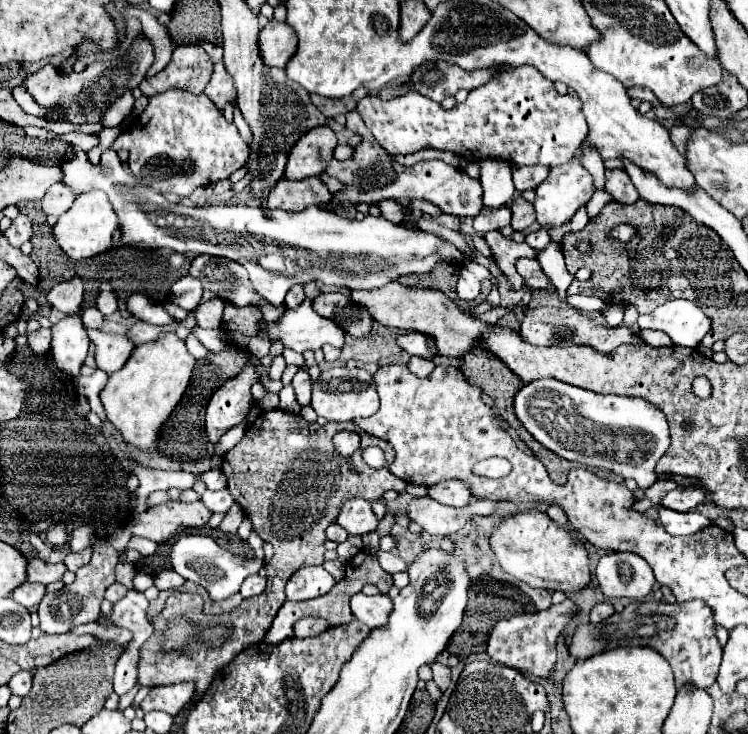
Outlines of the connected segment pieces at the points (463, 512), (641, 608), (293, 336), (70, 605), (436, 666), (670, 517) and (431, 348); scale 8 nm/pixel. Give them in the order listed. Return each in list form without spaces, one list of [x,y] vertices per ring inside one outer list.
[[[428,495],[412,499],[408,505],[408,517],[416,521],[430,535],[440,535],[440,537],[460,531],[464,523],[470,519],[470,515],[472,515],[470,507],[464,509],[448,507],[430,499]]]
[[[634,601],[628,603],[620,613],[614,613],[602,623],[578,625],[568,647],[576,659],[588,659],[596,653],[604,653],[616,647],[652,647],[672,667],[676,689],[692,685],[696,689],[708,689],[716,683],[718,667],[722,659],[722,647],[716,639],[714,611],[702,601],[666,603],[666,601]]]
[[[306,299],[296,309],[288,309],[276,323],[268,325],[270,339],[280,339],[284,347],[290,347],[298,353],[316,351],[322,345],[332,345],[342,349],[344,331],[334,321],[318,315],[312,309],[310,299]]]
[[[96,541],[92,545],[92,551],[94,551],[92,561],[86,567],[80,567],[76,571],[76,581],[72,585],[66,585],[56,593],[48,593],[42,599],[38,617],[40,617],[40,629],[44,633],[68,633],[76,625],[84,625],[100,617],[104,591],[114,583],[114,567],[118,563],[118,553],[110,543],[104,543],[104,541]]]
[[[432,663],[432,671],[434,671],[434,681],[440,687],[440,691],[446,691],[450,685],[450,667],[442,663]]]
[[[658,505],[658,515],[660,515],[660,523],[662,527],[670,533],[670,535],[694,535],[698,531],[702,531],[704,527],[710,525],[710,519],[706,519],[702,513],[698,511],[688,511],[688,513],[680,513],[680,511],[670,511],[668,507]]]
[[[414,331],[398,335],[396,343],[408,355],[416,355],[416,357],[422,357],[422,359],[434,359],[436,353],[438,353],[436,345],[434,345],[434,339],[430,339],[428,335],[422,335],[422,333],[414,333]]]

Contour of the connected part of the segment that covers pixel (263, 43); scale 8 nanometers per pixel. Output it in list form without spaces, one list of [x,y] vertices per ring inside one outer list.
[[[270,19],[266,27],[260,31],[260,51],[264,57],[264,63],[270,67],[284,69],[288,59],[294,55],[298,45],[298,39],[294,35],[294,29],[286,21]]]

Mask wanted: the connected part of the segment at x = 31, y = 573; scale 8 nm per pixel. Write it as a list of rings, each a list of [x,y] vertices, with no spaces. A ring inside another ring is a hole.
[[[38,557],[28,561],[28,581],[32,581],[32,583],[38,581],[38,583],[48,585],[52,581],[60,581],[64,573],[66,573],[66,565],[64,563],[50,565],[50,563],[44,563]]]

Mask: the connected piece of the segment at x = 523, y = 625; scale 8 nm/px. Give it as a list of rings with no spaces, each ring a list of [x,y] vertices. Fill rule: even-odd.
[[[564,599],[562,603],[552,605],[546,611],[536,611],[532,615],[520,613],[520,615],[514,615],[512,619],[498,621],[490,633],[486,653],[496,663],[502,663],[520,671],[528,671],[530,675],[536,675],[536,677],[548,677],[556,663],[556,639],[562,633],[562,629],[568,625],[572,615],[574,615],[574,605],[570,599]]]

